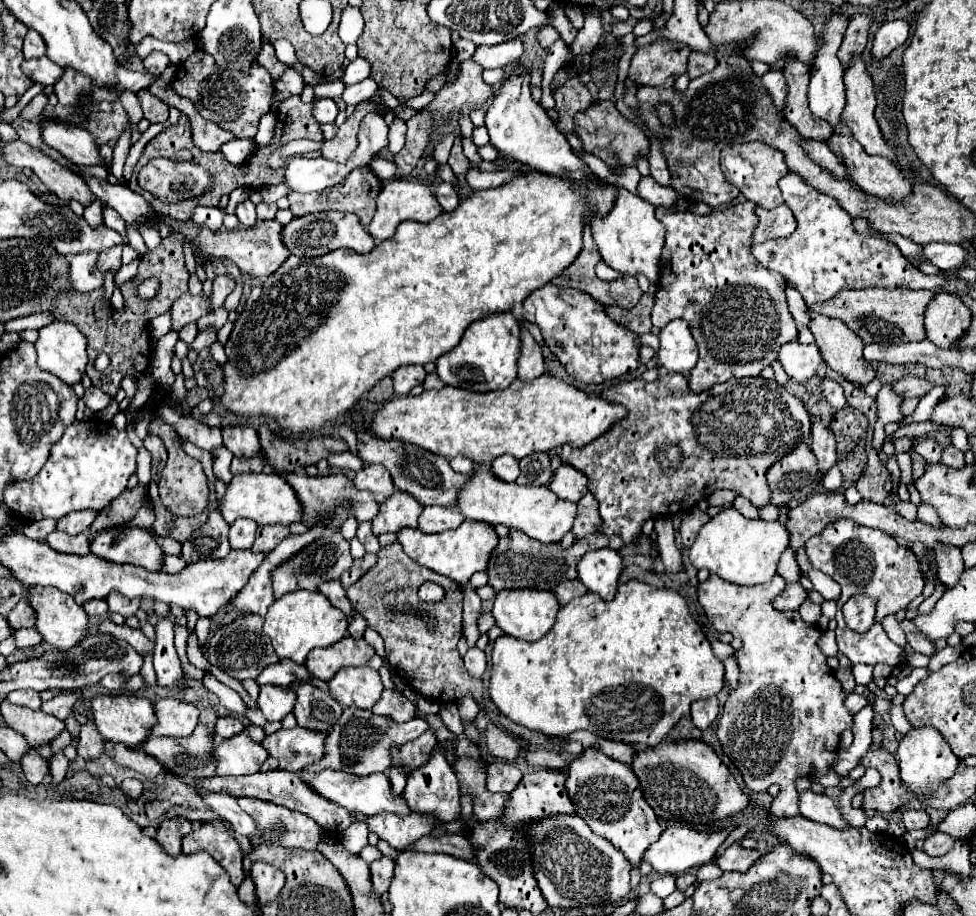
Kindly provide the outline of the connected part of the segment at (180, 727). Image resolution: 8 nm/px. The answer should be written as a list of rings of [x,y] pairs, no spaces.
[[[160,699],[154,705],[154,711],[158,723],[152,729],[152,735],[188,737],[198,725],[198,709],[176,699]]]

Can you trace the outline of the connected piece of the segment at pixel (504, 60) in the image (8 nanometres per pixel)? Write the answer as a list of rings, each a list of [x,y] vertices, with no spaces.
[[[514,39],[502,45],[476,47],[474,61],[480,63],[484,69],[502,69],[512,63],[518,63],[522,55],[524,55],[524,43],[522,39]]]

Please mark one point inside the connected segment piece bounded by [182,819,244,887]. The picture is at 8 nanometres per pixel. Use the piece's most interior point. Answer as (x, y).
(215, 838)

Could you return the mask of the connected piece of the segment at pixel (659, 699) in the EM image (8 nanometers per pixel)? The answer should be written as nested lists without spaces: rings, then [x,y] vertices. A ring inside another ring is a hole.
[[[630,579],[628,583],[620,585],[616,591],[616,597],[612,601],[604,601],[600,599],[596,593],[586,593],[580,599],[570,601],[568,605],[564,605],[558,611],[556,623],[554,627],[538,641],[528,643],[528,641],[520,641],[514,639],[512,635],[500,635],[494,641],[494,649],[492,649],[492,673],[490,673],[490,699],[496,703],[496,707],[500,709],[500,713],[504,717],[508,717],[510,721],[524,725],[528,729],[536,729],[542,731],[546,735],[552,737],[566,737],[578,729],[586,729],[592,733],[598,733],[604,739],[616,739],[616,741],[624,741],[624,743],[632,743],[632,745],[648,745],[648,747],[656,747],[664,735],[684,717],[690,713],[690,705],[698,699],[708,699],[714,697],[720,689],[724,687],[724,665],[714,657],[712,647],[706,639],[706,635],[702,633],[702,629],[694,623],[694,619],[688,613],[686,601],[670,589],[654,589],[638,579]]]

